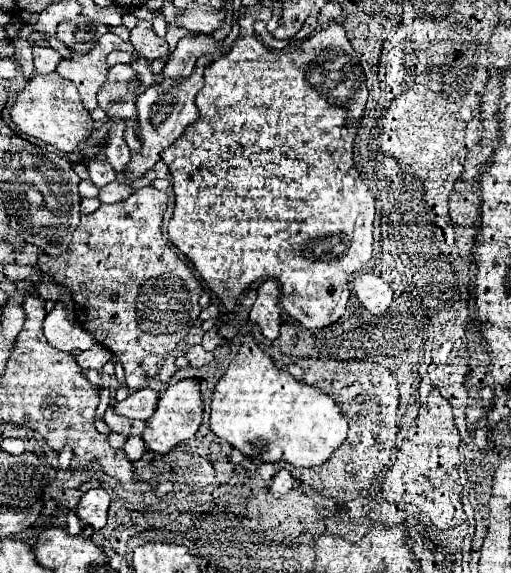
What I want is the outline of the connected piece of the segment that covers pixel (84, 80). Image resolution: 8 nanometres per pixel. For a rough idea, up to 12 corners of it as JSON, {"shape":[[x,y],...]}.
{"shape":[[107,32],[89,54],[71,54],[57,72],[79,88],[83,106],[97,108],[97,90],[114,50],[129,41]]}

